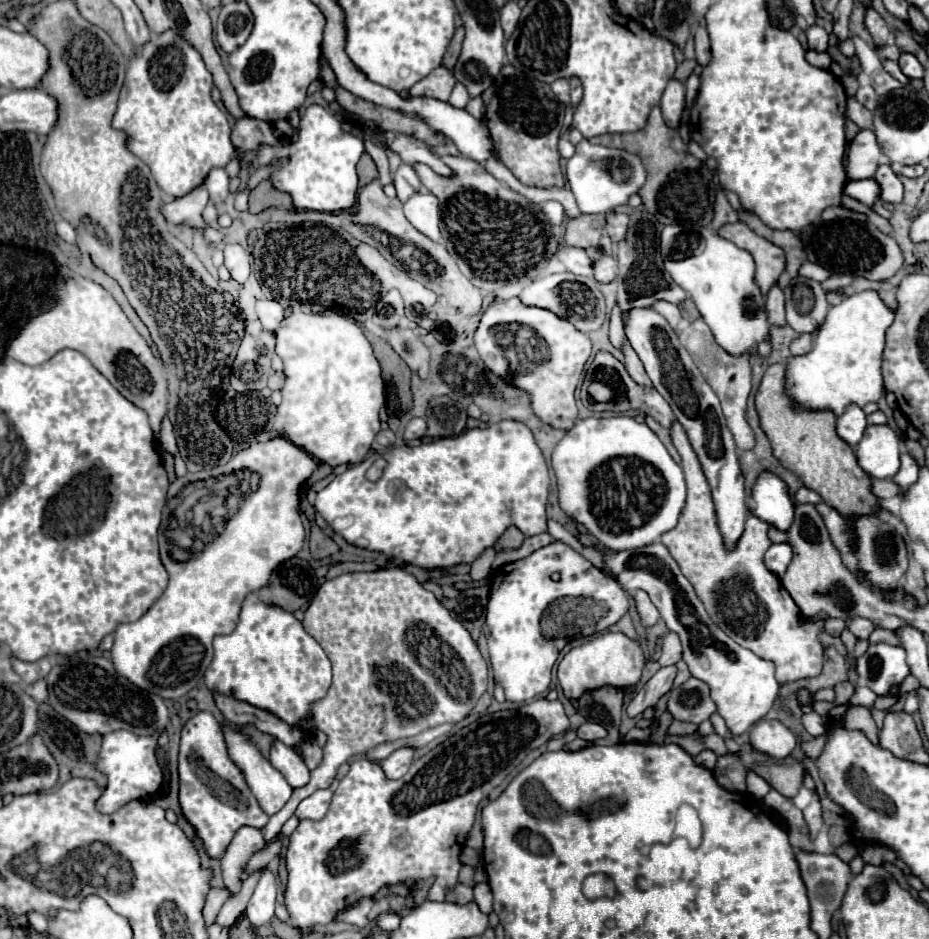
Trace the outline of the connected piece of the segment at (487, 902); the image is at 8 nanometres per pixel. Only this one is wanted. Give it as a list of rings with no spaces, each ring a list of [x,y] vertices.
[[[478,882],[474,886],[474,900],[482,908],[482,912],[486,912],[486,914],[492,912],[492,890],[490,890],[488,882]]]

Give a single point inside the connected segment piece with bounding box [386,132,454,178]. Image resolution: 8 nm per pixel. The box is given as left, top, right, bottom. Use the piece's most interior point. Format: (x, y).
(412, 151)

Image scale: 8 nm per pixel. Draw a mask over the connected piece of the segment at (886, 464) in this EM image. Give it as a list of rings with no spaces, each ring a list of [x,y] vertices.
[[[868,426],[856,446],[858,464],[872,478],[892,478],[900,468],[900,438],[888,426]]]

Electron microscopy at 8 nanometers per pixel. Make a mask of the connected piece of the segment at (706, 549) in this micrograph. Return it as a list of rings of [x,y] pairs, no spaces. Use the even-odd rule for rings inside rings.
[[[674,422],[674,428],[670,428],[670,432],[672,442],[682,458],[688,498],[678,526],[662,534],[662,544],[670,550],[682,574],[692,582],[696,596],[706,606],[712,622],[742,648],[754,650],[758,658],[774,662],[776,680],[782,686],[802,678],[820,676],[824,664],[824,644],[820,642],[824,620],[802,620],[800,608],[794,598],[786,592],[780,578],[766,568],[764,554],[772,546],[772,540],[768,538],[770,524],[750,512],[746,518],[746,528],[734,548],[726,548],[718,528],[718,516],[710,496],[710,486],[706,482],[698,456],[694,454],[686,432],[678,422]]]

